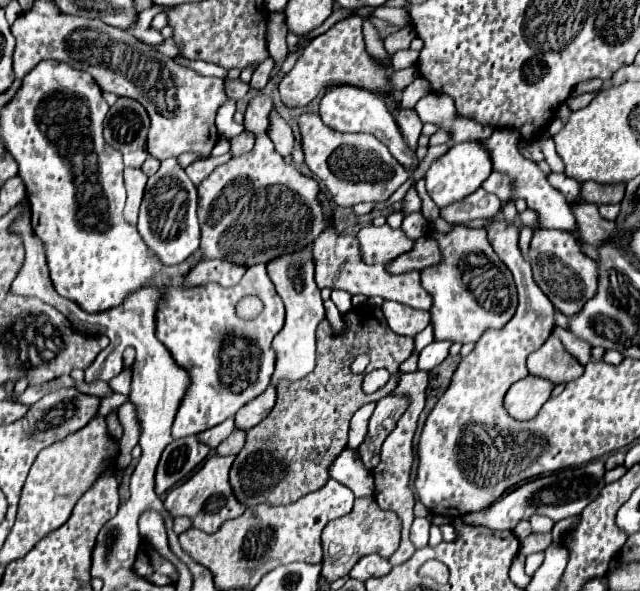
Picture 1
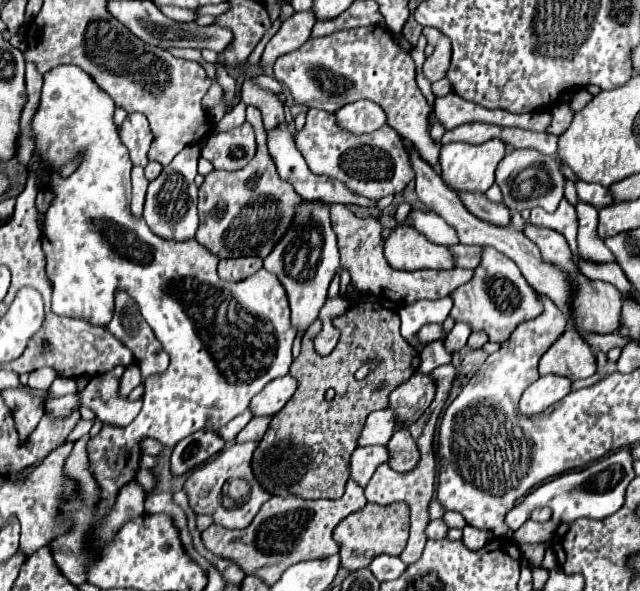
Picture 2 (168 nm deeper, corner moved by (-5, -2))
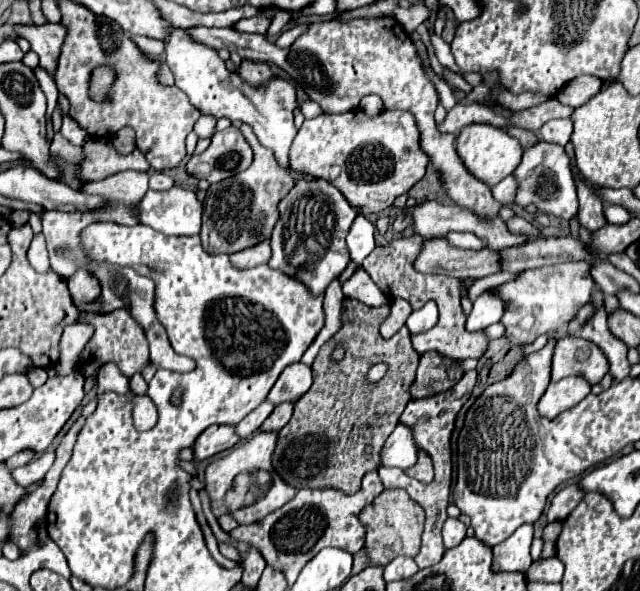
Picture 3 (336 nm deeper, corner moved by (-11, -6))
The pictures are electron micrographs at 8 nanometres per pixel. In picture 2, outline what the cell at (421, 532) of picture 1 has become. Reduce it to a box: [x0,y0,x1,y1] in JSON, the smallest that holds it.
[426,520,448,540]

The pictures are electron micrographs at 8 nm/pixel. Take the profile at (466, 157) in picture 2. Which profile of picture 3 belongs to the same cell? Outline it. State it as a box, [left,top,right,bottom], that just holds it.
[456,124,522,188]

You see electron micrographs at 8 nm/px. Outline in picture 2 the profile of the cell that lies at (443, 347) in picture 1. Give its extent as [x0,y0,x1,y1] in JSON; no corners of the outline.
[446,322,470,354]

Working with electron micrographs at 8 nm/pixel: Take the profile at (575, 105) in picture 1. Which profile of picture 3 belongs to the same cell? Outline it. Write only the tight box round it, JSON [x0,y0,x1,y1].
[540,120,572,146]

